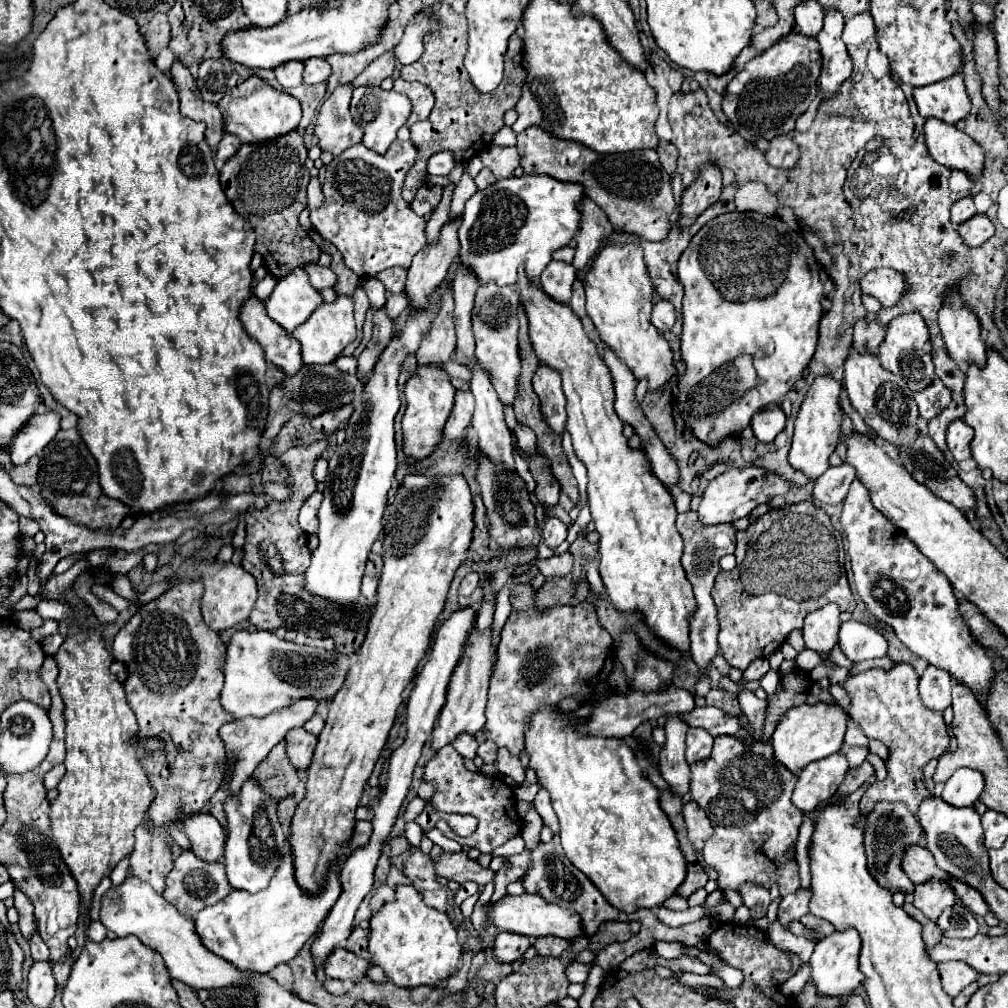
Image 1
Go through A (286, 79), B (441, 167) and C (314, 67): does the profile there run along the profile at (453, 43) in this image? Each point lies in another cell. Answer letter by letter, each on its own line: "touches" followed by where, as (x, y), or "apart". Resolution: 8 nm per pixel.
A: apart
B: touches (441, 151)
C: apart

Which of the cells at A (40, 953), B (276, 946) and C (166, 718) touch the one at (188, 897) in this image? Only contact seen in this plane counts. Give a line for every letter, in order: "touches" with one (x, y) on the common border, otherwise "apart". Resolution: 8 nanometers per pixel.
A: apart
B: touches (214, 904)
C: touches (167, 875)

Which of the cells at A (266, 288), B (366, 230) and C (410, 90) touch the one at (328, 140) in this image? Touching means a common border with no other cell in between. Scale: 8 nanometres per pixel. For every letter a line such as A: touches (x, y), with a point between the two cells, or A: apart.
A: apart
B: touches (348, 148)
C: apart

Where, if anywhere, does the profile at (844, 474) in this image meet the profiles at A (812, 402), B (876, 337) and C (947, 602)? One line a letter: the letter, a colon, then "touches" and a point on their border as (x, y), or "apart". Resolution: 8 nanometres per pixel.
A: touches (821, 473)
B: apart
C: touches (848, 489)

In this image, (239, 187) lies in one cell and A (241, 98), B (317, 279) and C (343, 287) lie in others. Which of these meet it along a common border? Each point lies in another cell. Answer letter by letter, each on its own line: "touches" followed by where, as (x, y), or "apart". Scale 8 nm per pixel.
A: touches (270, 138)
B: touches (308, 262)
C: touches (315, 241)

